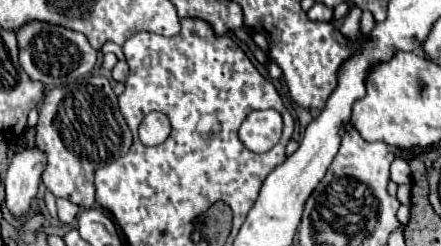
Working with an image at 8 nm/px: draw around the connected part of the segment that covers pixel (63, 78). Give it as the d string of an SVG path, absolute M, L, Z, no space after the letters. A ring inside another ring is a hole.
M34 21L32 25L24 25L18 33L18 51L20 51L20 65L32 81L40 81L46 87L60 87L78 81L82 75L90 73L96 65L96 49L88 43L82 33L60 29L58 25L40 25Z

